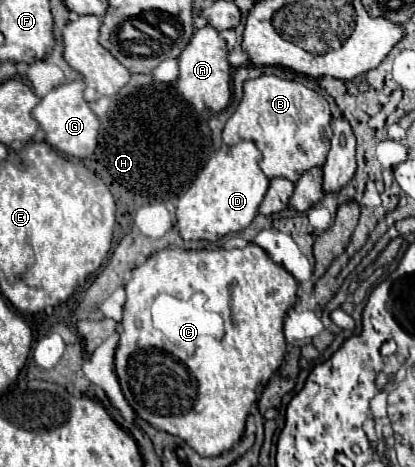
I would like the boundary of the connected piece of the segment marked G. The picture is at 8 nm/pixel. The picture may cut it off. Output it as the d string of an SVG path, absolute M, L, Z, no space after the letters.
M82 80L66 82L58 88L54 88L52 92L48 92L40 100L40 104L32 110L34 120L40 124L40 128L46 134L46 144L50 144L50 148L54 148L58 154L64 154L70 158L80 158L80 160L94 154L98 126L100 126L98 118L94 116L94 112L88 106L88 102L82 98L82 92L84 92Z

